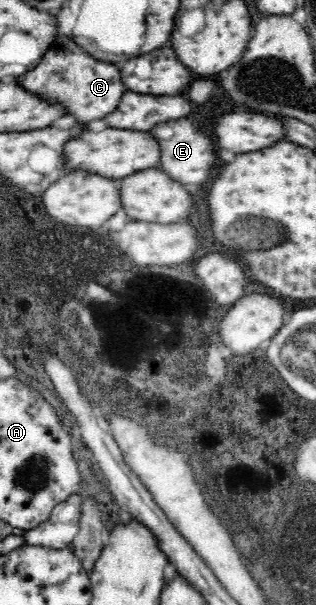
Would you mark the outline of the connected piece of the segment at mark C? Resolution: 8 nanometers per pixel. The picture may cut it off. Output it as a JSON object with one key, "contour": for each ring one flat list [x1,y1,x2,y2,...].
{"contour":[[60,34,53,38,53,43,43,54,35,70,25,72,19,80,27,93,45,98,47,102,59,102,67,114,72,114,77,123,88,124,93,120,105,118,117,110,119,100,125,92,125,86,119,76,119,68,113,63,97,60,69,38]]}

